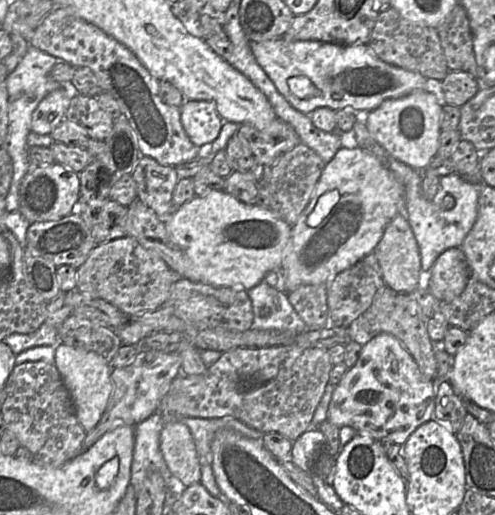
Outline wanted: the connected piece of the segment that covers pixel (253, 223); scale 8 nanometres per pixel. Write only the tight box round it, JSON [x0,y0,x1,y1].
[163,190,292,290]

